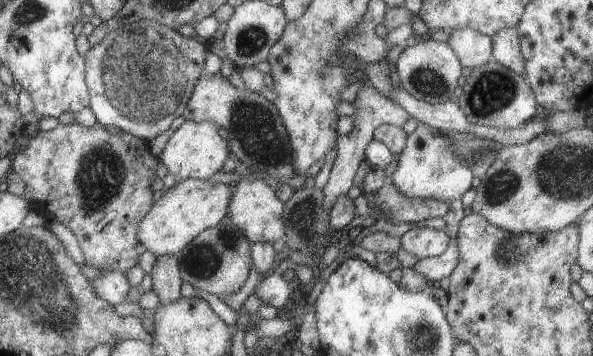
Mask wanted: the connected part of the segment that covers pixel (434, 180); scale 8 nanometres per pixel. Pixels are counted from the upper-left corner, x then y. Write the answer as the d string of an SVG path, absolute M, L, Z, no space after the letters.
M415 123L415 127L406 135L406 148L400 152L398 164L394 172L389 176L389 182L409 198L435 199L440 201L452 201L459 199L471 186L471 171L466 163L450 150L455 140L447 137L443 132L436 131L433 127Z

